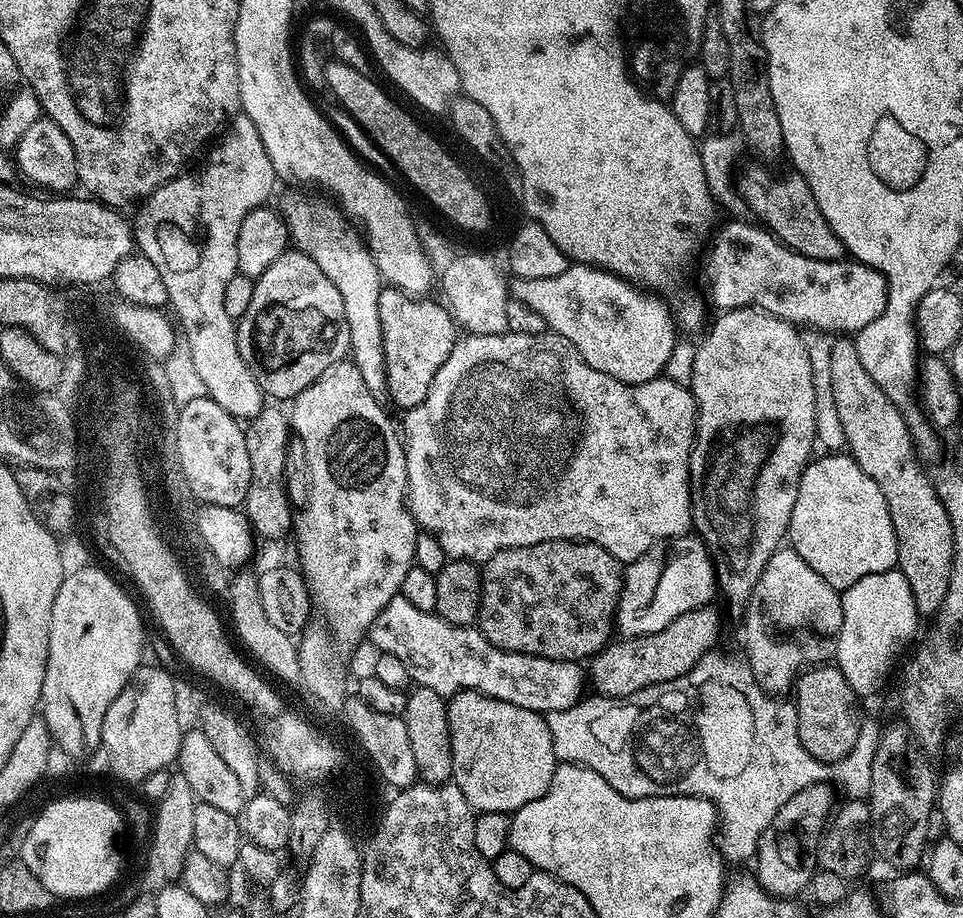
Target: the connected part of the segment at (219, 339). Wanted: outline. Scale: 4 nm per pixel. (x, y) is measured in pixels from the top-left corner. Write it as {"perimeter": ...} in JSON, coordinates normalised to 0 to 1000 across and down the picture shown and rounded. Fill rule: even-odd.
{"perimeter":[[[246,125],[224,159],[217,168],[213,183],[205,187],[195,185],[174,196],[144,223],[145,232],[139,239],[139,266],[148,279],[160,285],[164,298],[168,298],[168,307],[172,307],[174,331],[183,339],[182,347],[189,358],[190,369],[191,366],[195,369],[193,377],[201,390],[206,408],[210,416],[214,416],[215,431],[246,458],[256,460],[276,443],[276,432],[255,394],[251,394],[245,367],[246,350],[235,342],[231,324],[235,320],[235,307],[243,303],[247,290],[247,251],[251,237],[255,237],[260,229],[275,225],[281,219],[278,217],[289,202],[289,193],[280,176],[280,168],[276,168],[276,159],[272,159],[272,150],[268,150],[268,142],[258,126]]]}

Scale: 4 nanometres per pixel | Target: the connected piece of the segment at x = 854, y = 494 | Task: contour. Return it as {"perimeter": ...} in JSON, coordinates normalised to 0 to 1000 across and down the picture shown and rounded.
{"perimeter":[[[856,495],[835,511],[816,588],[869,643],[881,642],[900,626],[931,618],[933,590],[920,542],[916,542],[912,525],[881,495]]]}

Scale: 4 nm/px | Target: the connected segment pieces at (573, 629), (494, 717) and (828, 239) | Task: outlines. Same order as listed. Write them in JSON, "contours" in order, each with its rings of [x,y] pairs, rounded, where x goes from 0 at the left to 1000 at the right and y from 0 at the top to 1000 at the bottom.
{"contours":[[[[568,588],[567,590],[559,590],[555,595],[538,595],[514,601],[501,614],[501,647],[498,648],[496,683],[509,700],[526,710],[541,710],[551,715],[575,717],[576,719],[610,720],[620,710],[624,710],[637,696],[640,661],[644,655],[644,644],[648,637],[648,625],[649,620],[646,618],[645,611],[638,608],[638,603],[633,603],[625,595],[613,593],[609,588]]],[[[474,754],[464,765],[469,850],[491,886],[531,887],[567,865],[579,829],[568,783],[562,777],[499,754]]],[[[789,176],[777,179],[773,184],[767,184],[762,202],[778,232],[785,235],[815,270],[833,277],[837,281],[846,283],[871,283],[877,278],[876,265],[862,251],[862,242],[854,237],[854,229],[845,220],[845,211],[841,203],[835,197],[834,192],[802,193],[796,187],[794,180]]]]}

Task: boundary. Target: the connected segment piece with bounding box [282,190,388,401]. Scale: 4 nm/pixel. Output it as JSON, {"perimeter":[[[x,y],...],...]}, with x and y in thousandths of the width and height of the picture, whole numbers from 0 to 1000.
{"perimeter":[[[303,207],[295,218],[293,234],[296,243],[299,244],[299,255],[306,273],[317,275],[326,285],[330,285],[330,291],[343,307],[347,307],[351,320],[355,320],[355,333],[359,333],[359,355],[363,355],[363,391],[372,399],[372,407],[380,416],[380,425],[388,429],[393,437],[400,435],[403,426],[403,413],[401,412],[401,399],[399,398],[399,374],[397,373],[397,349],[393,346],[393,325],[397,317],[397,306],[395,295],[390,292],[390,286],[383,272],[379,258],[372,255],[369,247],[363,246],[362,241],[355,234],[352,225],[348,221],[340,222],[336,218],[319,218],[316,214],[310,214],[310,208]]]}

